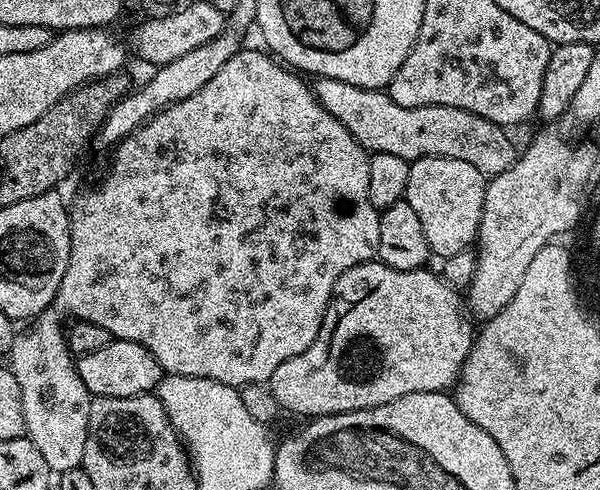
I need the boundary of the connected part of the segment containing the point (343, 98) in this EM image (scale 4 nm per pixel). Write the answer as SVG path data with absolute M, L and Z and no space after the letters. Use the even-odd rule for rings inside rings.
M331 77L314 78L311 86L319 105L323 105L361 147L375 155L395 153L395 157L410 161L423 157L451 157L455 161L467 161L467 165L475 165L479 173L492 177L503 173L503 169L511 169L519 154L519 147L513 144L509 136L512 134L506 128L487 121L487 117L467 113L467 109L447 105L395 105L384 90L359 89L359 85L347 85L347 81L335 81Z

